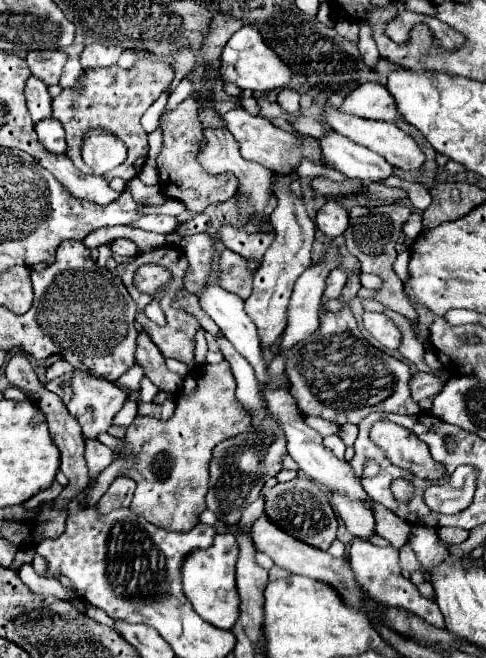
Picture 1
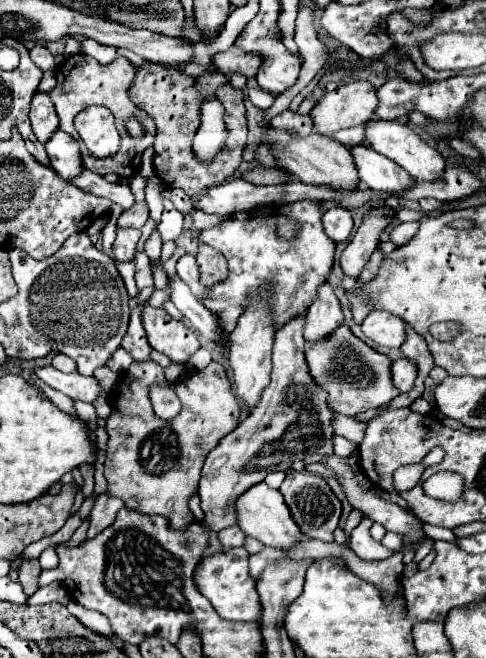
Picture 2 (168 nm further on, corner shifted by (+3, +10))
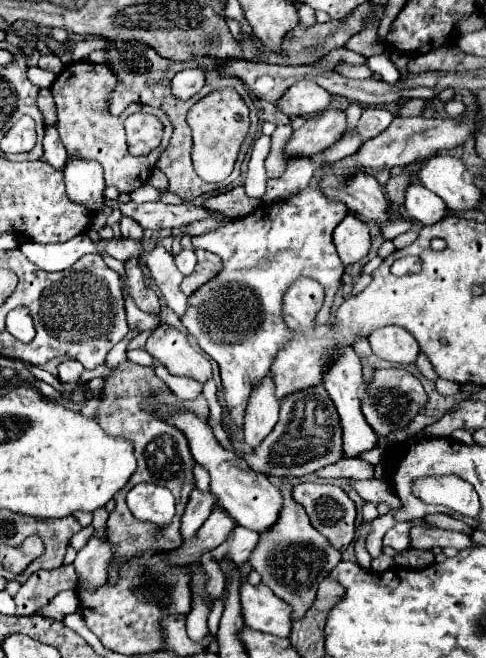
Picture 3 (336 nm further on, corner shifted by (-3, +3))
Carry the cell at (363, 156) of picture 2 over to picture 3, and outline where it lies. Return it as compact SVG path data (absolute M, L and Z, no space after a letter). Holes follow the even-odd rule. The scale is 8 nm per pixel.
M414 183L406 189L406 209L408 217L418 225L434 225L448 217L446 203L424 185Z

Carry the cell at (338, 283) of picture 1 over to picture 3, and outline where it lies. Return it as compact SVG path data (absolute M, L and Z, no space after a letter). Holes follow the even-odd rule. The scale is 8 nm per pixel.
M348 349L348 353L344 353L344 357L340 357L340 361L336 361L336 365L332 369L328 369L328 377L324 377L324 389L328 391L330 399L336 405L336 411L340 415L340 425L342 425L342 457L350 459L350 457L358 457L364 451L370 451L376 447L378 437L376 433L372 433L372 427L364 421L364 415L360 413L360 399L358 399L358 391L364 385L364 373L362 373L362 363L358 359L358 355L354 353L354 349Z

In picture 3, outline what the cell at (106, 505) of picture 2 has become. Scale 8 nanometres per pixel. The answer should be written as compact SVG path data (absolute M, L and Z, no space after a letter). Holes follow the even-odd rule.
M92 537L88 545L78 551L74 567L78 575L78 585L82 585L82 589L96 591L108 581L108 557L112 557L112 545L108 545L108 539Z

